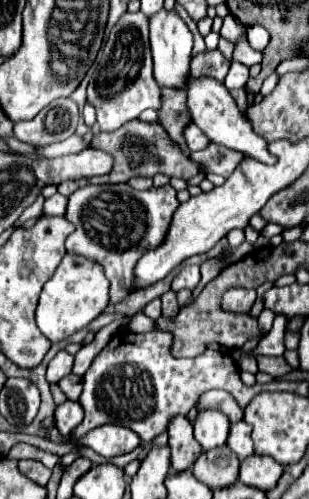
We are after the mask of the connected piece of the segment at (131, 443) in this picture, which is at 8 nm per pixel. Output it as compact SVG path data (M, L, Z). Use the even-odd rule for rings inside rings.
M107 424L107 426L93 428L91 432L87 432L85 436L81 436L77 440L79 448L81 446L91 448L93 452L97 452L103 458L113 458L113 456L119 456L119 454L127 454L127 452L135 450L139 444L141 444L141 440L135 432L131 432L125 426L117 426L117 424L115 426Z

